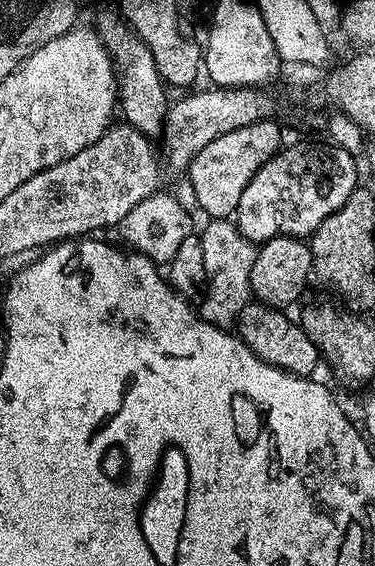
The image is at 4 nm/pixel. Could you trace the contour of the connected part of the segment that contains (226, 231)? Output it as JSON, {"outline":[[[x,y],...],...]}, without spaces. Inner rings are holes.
{"outline":[[[230,218],[211,219],[208,224],[201,231],[207,285],[197,310],[207,323],[227,329],[238,320],[241,309],[250,302],[253,261],[256,260],[257,247],[240,233],[238,226]]]}

